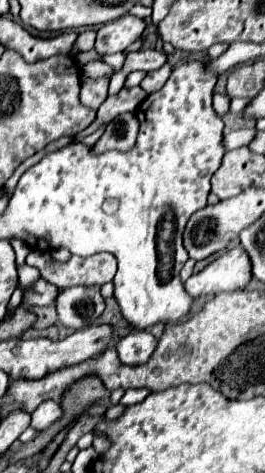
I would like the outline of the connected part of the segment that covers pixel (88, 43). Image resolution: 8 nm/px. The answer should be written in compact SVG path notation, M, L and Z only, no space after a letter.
M84 31L80 33L78 41L76 41L76 49L82 49L82 51L90 51L94 47L94 41L96 41L96 31Z

